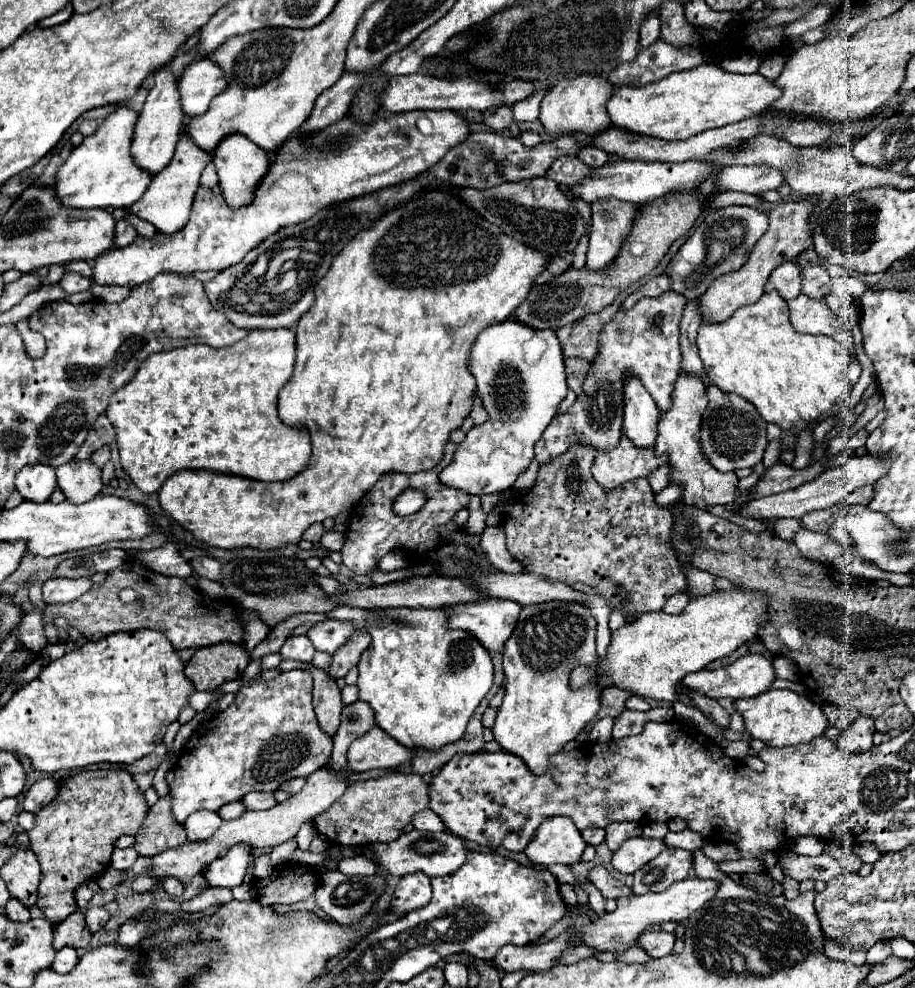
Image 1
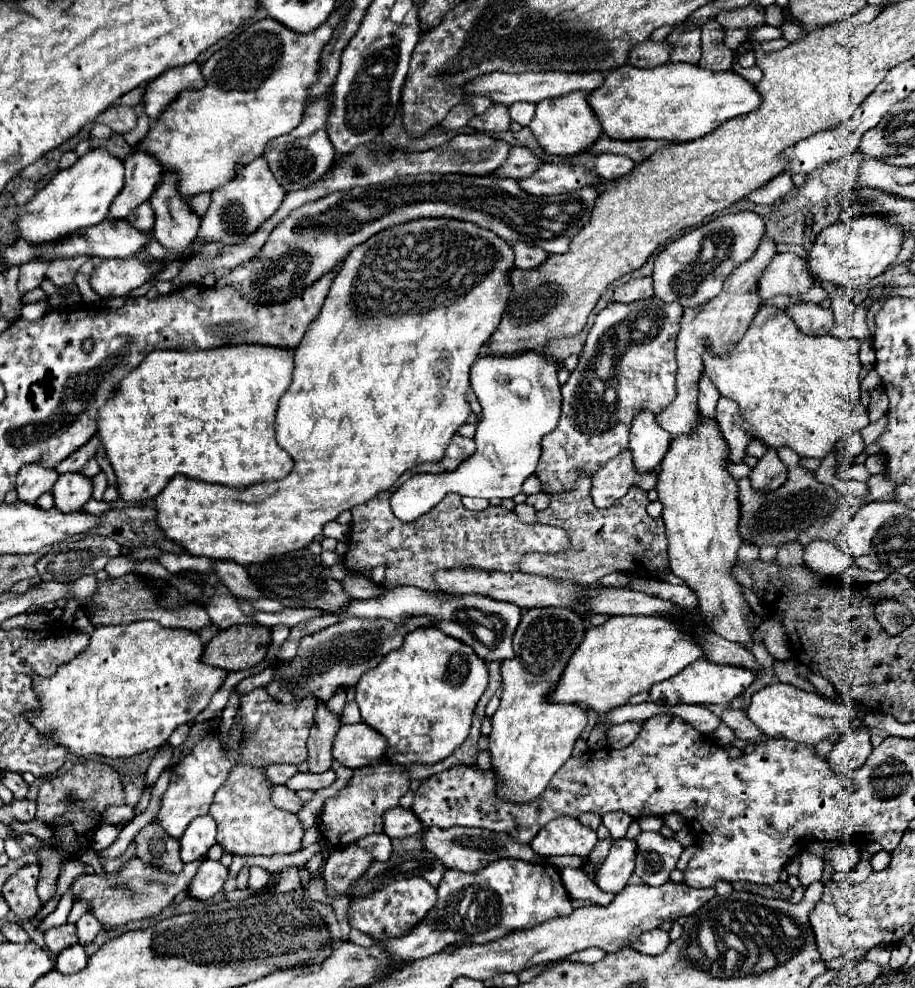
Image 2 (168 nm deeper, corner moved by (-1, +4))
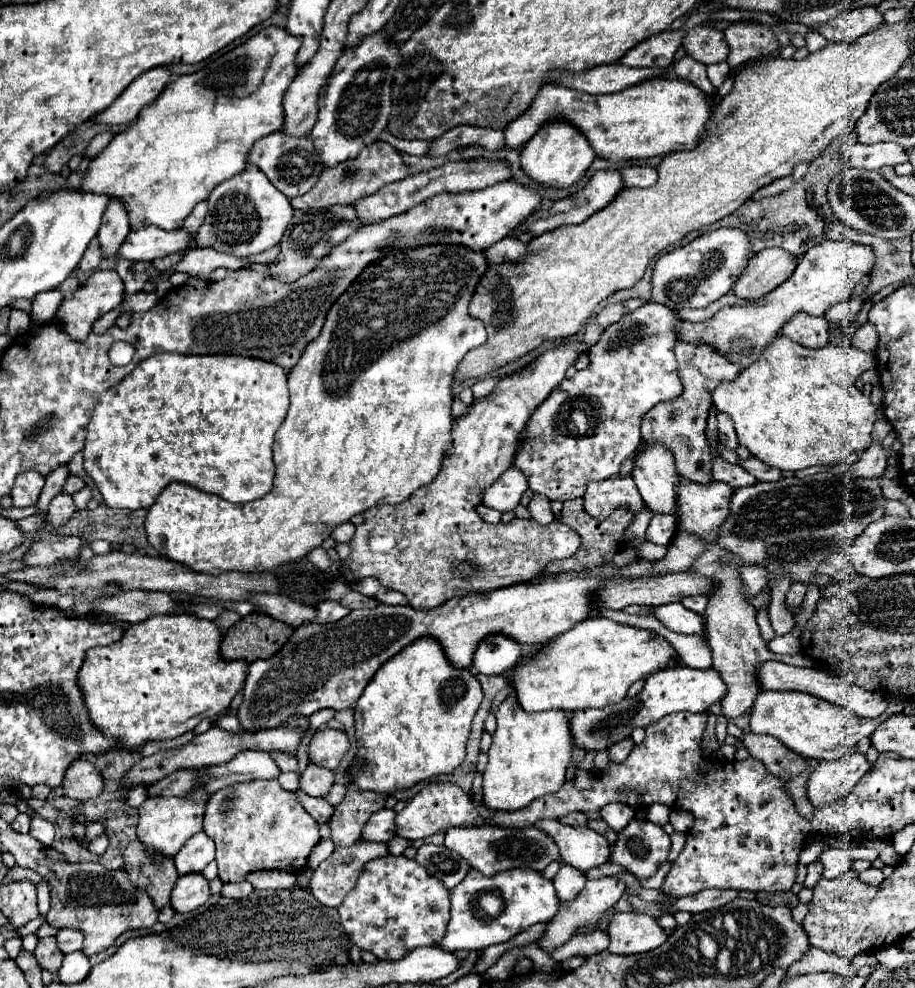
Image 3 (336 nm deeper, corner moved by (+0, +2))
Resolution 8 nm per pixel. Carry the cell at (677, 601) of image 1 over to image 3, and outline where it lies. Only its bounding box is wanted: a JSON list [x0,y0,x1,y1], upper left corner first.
[682,594,706,614]

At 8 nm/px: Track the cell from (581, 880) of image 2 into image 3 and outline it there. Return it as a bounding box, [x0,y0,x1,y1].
[610,912,666,954]

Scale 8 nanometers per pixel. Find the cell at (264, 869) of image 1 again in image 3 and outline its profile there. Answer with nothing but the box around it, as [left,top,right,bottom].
[222,882,254,900]

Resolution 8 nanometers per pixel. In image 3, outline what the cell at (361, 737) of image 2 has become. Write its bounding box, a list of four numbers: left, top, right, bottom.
[308,728,350,770]

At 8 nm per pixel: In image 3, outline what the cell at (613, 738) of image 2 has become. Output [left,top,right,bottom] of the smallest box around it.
[608,736,634,762]

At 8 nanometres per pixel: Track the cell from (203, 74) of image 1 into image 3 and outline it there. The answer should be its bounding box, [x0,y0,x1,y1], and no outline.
[94,66,172,126]

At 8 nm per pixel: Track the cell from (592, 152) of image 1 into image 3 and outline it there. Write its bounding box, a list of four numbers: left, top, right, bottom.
[620,164,658,188]

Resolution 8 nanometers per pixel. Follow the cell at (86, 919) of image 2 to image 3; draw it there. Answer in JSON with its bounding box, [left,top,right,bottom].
[56,928,84,954]

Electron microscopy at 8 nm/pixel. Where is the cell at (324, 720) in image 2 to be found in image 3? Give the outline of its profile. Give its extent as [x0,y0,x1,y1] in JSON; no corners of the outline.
[300,762,334,796]

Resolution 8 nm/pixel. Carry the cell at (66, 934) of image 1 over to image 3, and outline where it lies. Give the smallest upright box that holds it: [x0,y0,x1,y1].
[34,936,64,972]

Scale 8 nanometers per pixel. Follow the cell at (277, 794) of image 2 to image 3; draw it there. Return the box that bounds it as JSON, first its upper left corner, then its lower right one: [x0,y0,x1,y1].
[296,790,334,824]

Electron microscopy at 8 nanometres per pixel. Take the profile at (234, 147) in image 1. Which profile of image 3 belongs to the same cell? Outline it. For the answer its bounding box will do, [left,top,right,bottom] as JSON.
[194,164,292,258]

